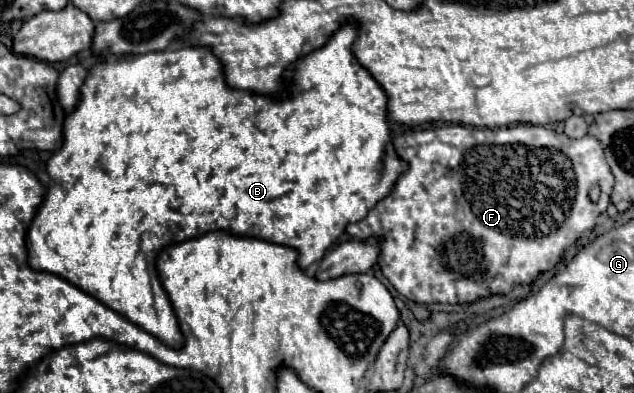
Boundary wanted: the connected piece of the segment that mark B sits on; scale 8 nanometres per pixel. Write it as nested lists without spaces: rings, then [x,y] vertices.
[[[347,21],[341,25],[329,41],[319,47],[317,51],[311,51],[309,55],[297,59],[293,63],[293,69],[285,69],[283,81],[287,83],[287,89],[283,89],[279,95],[261,95],[253,91],[233,89],[225,81],[223,63],[213,53],[211,47],[177,47],[177,49],[165,49],[165,51],[153,51],[145,55],[121,55],[105,59],[91,67],[85,83],[79,89],[79,103],[77,107],[67,115],[63,125],[63,147],[59,153],[55,153],[49,163],[47,171],[51,175],[47,195],[43,205],[39,207],[29,233],[27,233],[27,249],[29,249],[29,267],[41,269],[47,273],[55,273],[69,281],[71,285],[83,289],[87,295],[95,297],[109,309],[121,313],[131,323],[139,325],[153,337],[161,339],[163,343],[177,347],[183,341],[183,335],[179,333],[179,323],[175,317],[175,311],[171,307],[171,301],[159,281],[155,259],[157,251],[163,249],[173,241],[183,241],[191,237],[199,237],[207,231],[229,231],[233,235],[243,237],[259,237],[271,243],[287,245],[299,251],[299,267],[307,269],[313,261],[321,259],[325,251],[333,245],[333,241],[339,239],[339,235],[345,231],[349,223],[361,221],[371,207],[375,207],[377,201],[387,197],[397,179],[407,171],[407,161],[403,161],[393,145],[393,135],[389,127],[389,113],[387,113],[387,93],[383,87],[373,79],[373,75],[357,61],[357,57],[351,51],[351,45],[355,43],[359,35],[359,25],[355,21]]]

